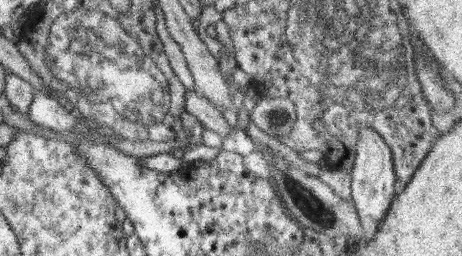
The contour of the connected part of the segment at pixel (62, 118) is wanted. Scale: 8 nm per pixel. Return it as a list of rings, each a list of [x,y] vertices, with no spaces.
[[[39,91],[34,92],[29,117],[36,124],[57,133],[84,132],[78,119],[68,109],[64,109],[52,96],[48,96],[46,93],[42,94]]]

